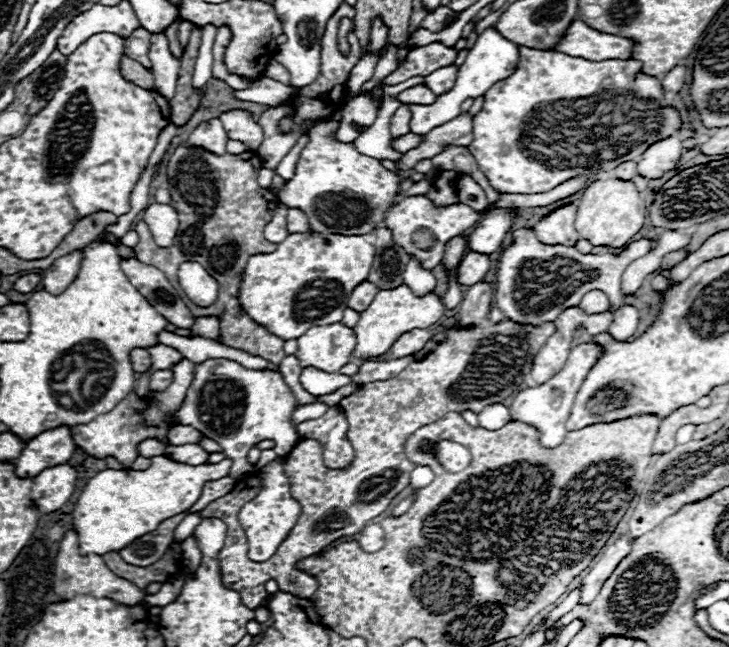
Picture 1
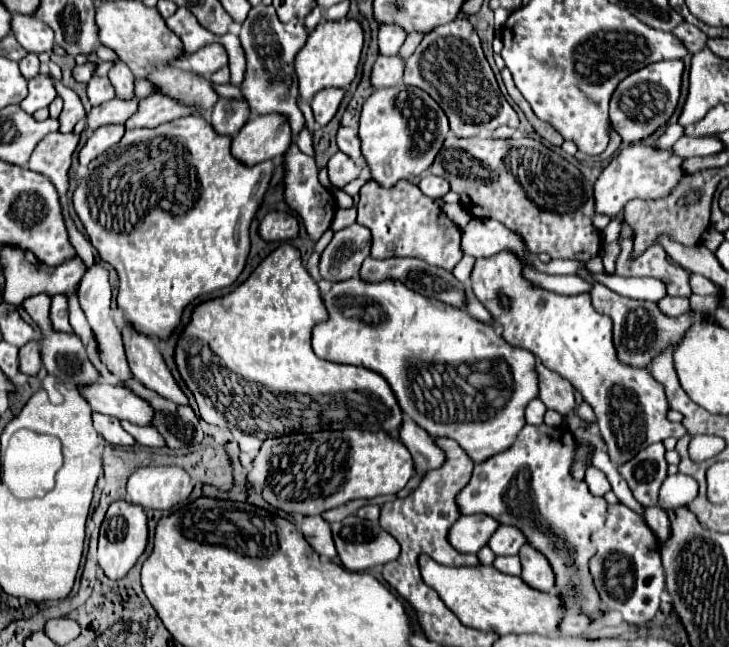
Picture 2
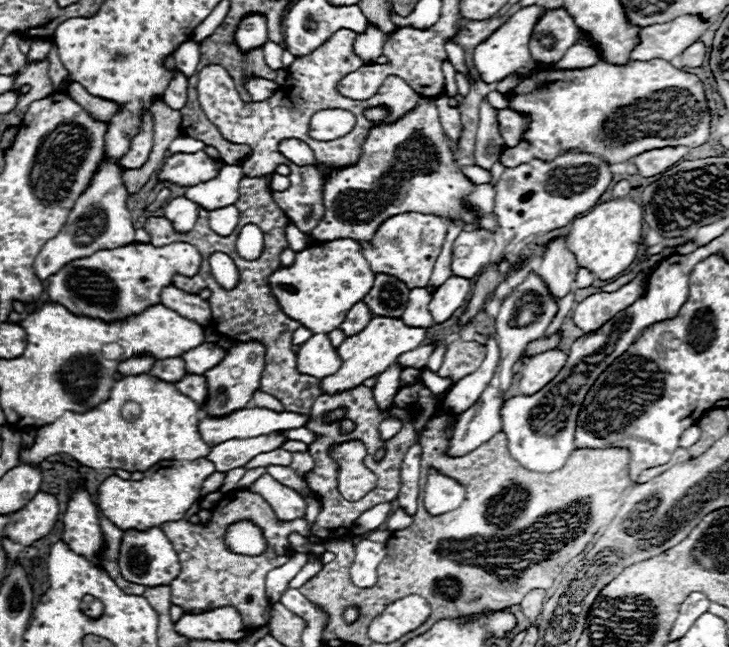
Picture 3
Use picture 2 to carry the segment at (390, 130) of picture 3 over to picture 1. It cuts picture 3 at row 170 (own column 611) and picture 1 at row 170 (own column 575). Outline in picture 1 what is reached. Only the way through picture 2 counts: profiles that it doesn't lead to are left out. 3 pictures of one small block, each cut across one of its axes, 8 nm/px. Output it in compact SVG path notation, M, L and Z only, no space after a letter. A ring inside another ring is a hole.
M312 134L296 164L296 174L284 184L278 200L308 216L314 232L368 234L396 202L400 176L386 170L378 160L362 156L354 144L342 144L326 134Z

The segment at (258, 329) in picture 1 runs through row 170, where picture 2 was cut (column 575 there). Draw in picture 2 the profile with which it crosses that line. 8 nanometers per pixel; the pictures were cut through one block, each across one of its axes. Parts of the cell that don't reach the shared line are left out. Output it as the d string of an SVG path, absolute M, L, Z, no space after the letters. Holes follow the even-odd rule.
M450 134L436 156L428 172L442 176L450 182L450 188L460 194L462 206L474 218L494 218L506 228L524 236L532 254L546 252L550 258L576 258L590 260L600 252L600 230L592 224L594 216L594 194L582 172L550 150L546 144L532 138L456 138Z

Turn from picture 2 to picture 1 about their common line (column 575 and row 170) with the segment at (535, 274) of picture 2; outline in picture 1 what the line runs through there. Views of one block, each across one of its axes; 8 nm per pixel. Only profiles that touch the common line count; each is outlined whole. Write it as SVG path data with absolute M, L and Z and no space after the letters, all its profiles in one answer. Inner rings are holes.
M304 134L304 136L300 136L300 140L296 142L296 146L286 154L286 158L278 164L278 168L276 168L276 174L278 176L282 176L284 180L290 180L292 176L294 176L294 166L296 166L296 162L298 162L298 158L300 158L300 152L302 152L302 148L304 148L304 144L308 144L308 134Z

